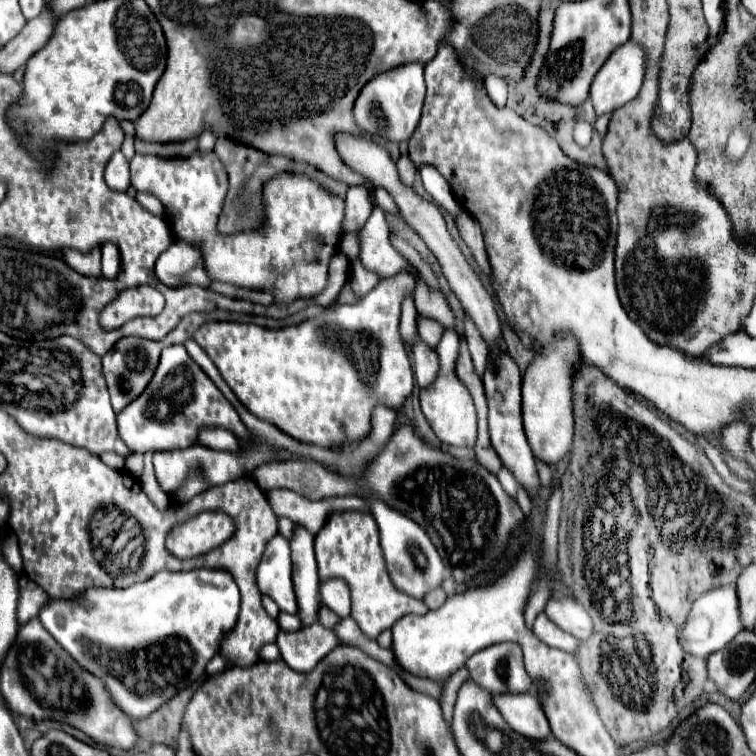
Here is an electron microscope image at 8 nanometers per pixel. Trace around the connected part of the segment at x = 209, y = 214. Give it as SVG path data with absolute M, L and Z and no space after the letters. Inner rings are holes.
M197 149L189 157L159 157L135 153L135 157L131 159L131 185L139 193L149 193L163 203L165 219L171 225L175 237L199 247L205 271L213 281L271 293L275 303L281 305L289 305L297 299L315 297L327 287L329 261L337 253L343 237L345 199L335 195L329 187L321 185L313 177L303 173L279 173L277 177L267 179L263 187L265 219L261 227L255 227L251 231L239 231L233 235L223 235L217 231L217 219L229 189L229 175L215 151L201 153Z

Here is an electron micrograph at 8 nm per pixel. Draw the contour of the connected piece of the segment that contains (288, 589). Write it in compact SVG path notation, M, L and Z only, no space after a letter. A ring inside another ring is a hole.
M277 533L266 545L267 555L263 556L257 569L259 591L273 597L281 611L297 613L297 597L291 583L291 551L289 541Z

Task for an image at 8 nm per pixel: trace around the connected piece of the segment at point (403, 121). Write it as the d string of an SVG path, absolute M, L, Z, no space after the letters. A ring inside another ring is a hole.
M413 61L413 63L397 65L377 73L371 81L365 83L365 87L361 89L361 95L353 103L353 117L357 127L363 129L365 133L399 143L413 135L421 115L423 99L425 99L423 63Z

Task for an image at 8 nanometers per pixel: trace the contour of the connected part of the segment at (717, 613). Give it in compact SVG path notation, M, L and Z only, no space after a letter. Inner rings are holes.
M723 585L717 589L711 589L703 593L699 599L695 599L685 623L679 629L679 643L685 653L693 657L709 657L711 653L723 649L729 639L733 639L741 631L741 617L737 607L737 595L733 585Z

